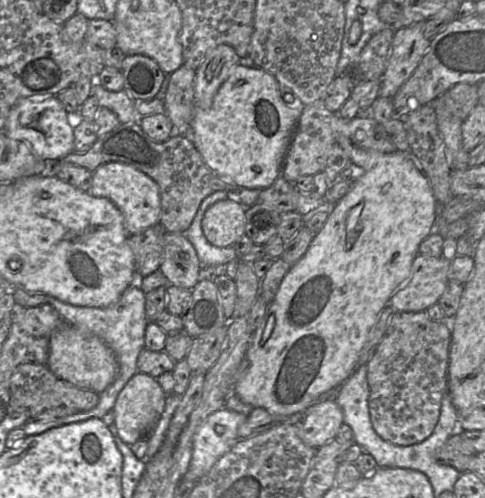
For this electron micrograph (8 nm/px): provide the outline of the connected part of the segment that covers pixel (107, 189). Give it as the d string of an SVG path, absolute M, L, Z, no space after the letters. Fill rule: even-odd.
M120 162L100 165L92 174L89 193L110 200L122 213L129 236L140 234L160 222L160 191L156 182L133 166Z

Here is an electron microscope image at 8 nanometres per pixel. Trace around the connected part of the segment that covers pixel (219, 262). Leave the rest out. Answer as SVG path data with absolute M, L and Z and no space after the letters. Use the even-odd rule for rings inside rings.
M215 191L205 197L197 210L193 222L183 232L197 253L201 269L205 268L206 270L204 271L208 271L212 275L211 279L224 274L225 266L230 261L239 261L239 256L237 256L234 247L220 248L213 246L207 241L202 231L202 219L206 210L214 203L227 198L227 191Z

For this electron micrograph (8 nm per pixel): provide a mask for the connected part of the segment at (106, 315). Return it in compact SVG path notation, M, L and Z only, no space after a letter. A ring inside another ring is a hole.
M130 285L123 292L118 302L107 308L71 305L46 295L47 304L54 307L67 324L73 326L82 335L94 335L100 338L113 350L118 363L118 373L114 382L98 394L99 401L93 409L56 419L29 420L21 427L27 436L41 434L55 427L83 422L92 418L101 419L106 413L113 410L119 393L133 375L138 372L137 359L140 352L144 349L145 330L149 322L145 313L145 300L146 294L134 285Z

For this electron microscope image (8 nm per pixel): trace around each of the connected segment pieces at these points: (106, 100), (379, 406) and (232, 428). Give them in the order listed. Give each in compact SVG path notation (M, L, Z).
M98 76L92 77L91 94L97 98L100 107L112 110L120 124L137 123L143 117L136 109L136 100L128 95L126 90L114 92L105 89L98 81Z
M426 311L393 312L383 338L366 364L370 419L383 440L410 446L433 433L447 390L450 341L449 321L433 321Z
M226 408L212 413L197 431L192 458L181 481L197 482L240 440L238 429L247 416Z

